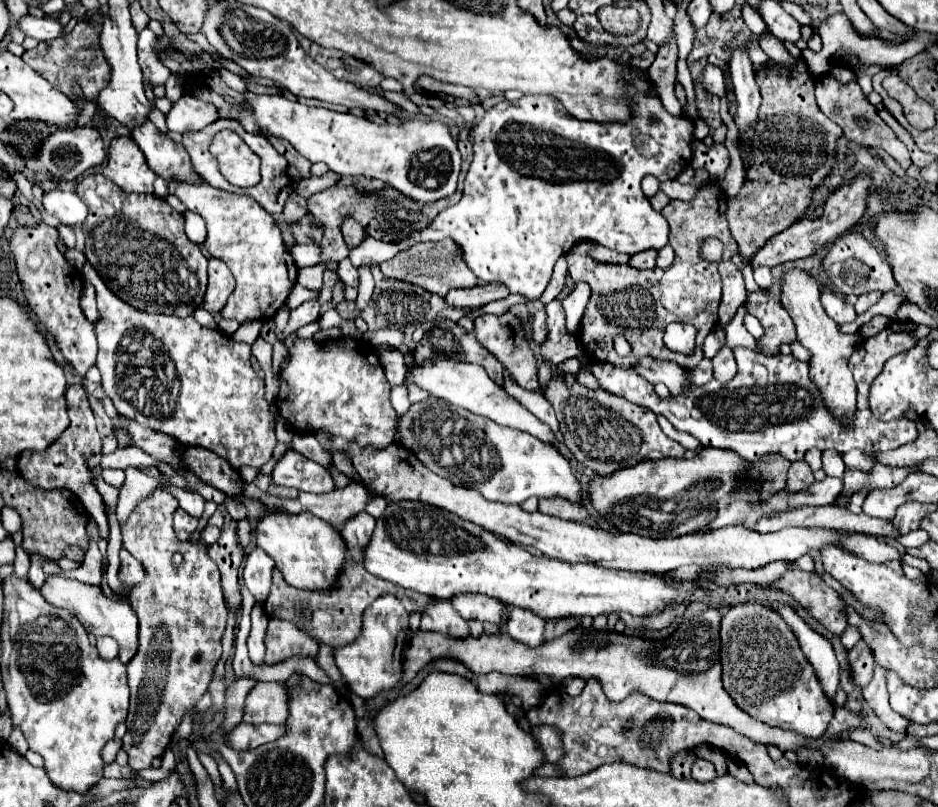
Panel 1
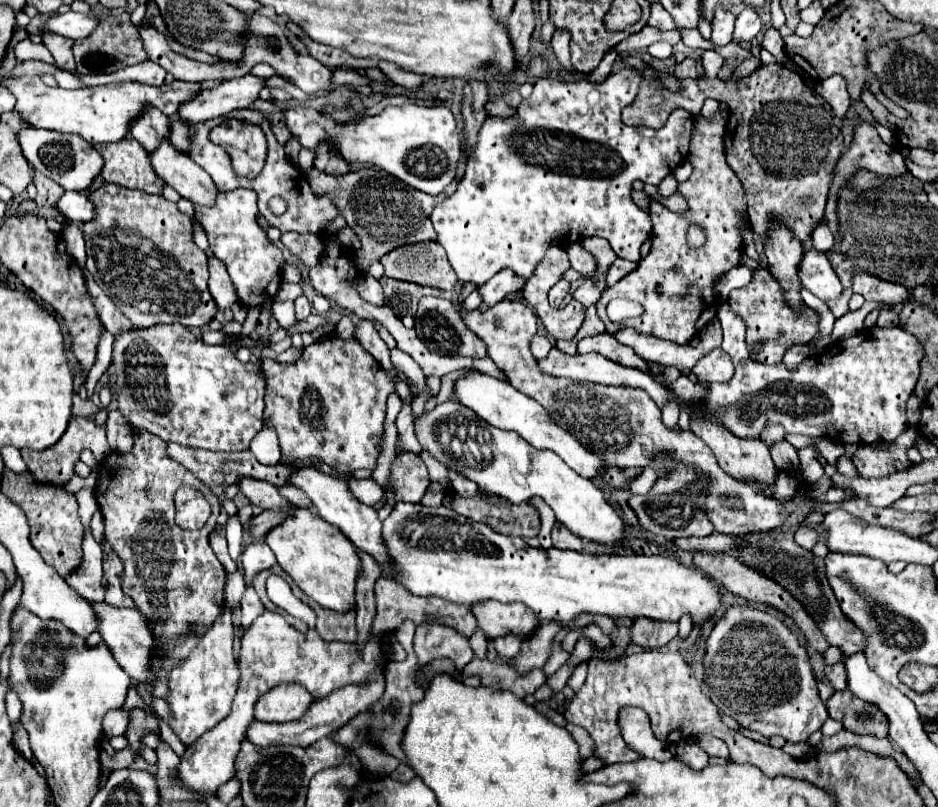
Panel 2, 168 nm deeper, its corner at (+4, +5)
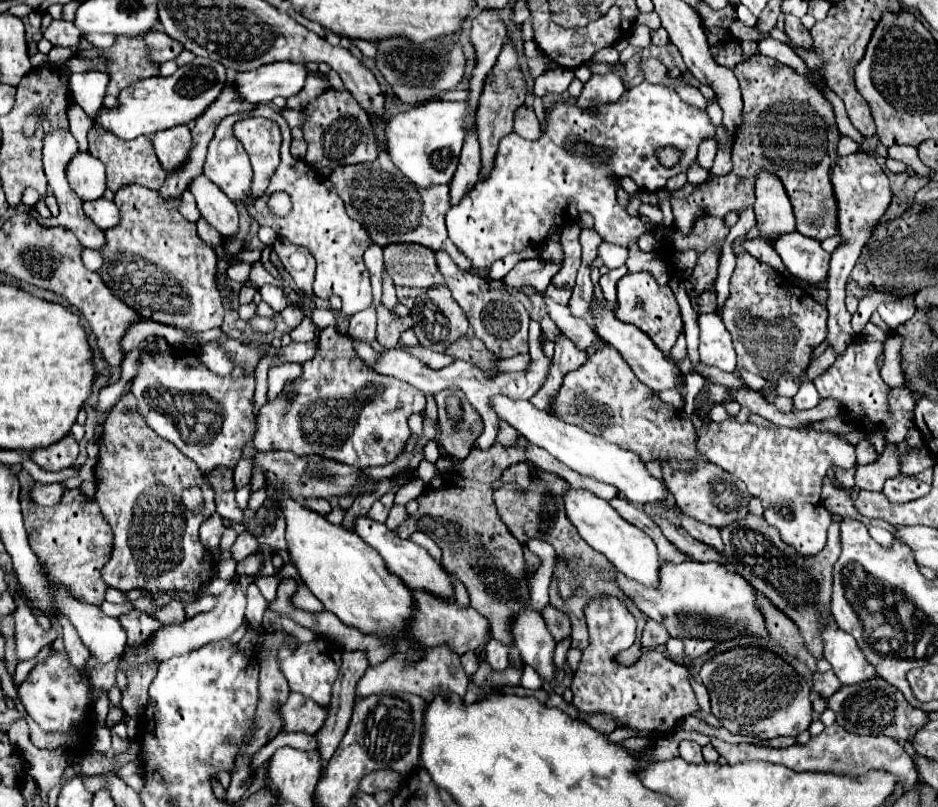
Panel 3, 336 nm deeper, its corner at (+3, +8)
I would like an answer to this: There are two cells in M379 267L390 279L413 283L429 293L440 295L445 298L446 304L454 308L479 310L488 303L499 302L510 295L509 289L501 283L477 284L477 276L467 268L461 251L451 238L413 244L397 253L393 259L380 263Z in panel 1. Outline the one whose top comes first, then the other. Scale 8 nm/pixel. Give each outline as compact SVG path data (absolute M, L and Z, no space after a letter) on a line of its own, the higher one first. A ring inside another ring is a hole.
M451 238L413 244L397 253L393 259L380 263L379 267L381 272L390 279L413 283L443 298L453 289L466 289L478 285L477 276L467 268L461 251Z
M501 283L478 284L472 288L453 289L446 295L446 304L464 310L479 310L488 303L499 302L510 295L506 285Z

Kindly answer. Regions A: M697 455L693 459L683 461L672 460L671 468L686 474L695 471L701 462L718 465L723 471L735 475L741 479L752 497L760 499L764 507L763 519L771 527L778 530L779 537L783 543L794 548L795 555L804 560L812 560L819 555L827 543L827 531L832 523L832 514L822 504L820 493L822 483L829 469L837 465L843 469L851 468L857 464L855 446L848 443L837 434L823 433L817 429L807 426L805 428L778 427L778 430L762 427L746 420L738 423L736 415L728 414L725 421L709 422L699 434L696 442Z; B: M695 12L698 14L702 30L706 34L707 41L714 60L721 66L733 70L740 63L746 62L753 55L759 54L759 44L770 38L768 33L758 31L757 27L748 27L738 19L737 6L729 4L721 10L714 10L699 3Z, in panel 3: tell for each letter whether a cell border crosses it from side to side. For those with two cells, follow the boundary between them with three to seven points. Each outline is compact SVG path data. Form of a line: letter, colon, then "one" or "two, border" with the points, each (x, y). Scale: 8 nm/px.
A: one
B: one

